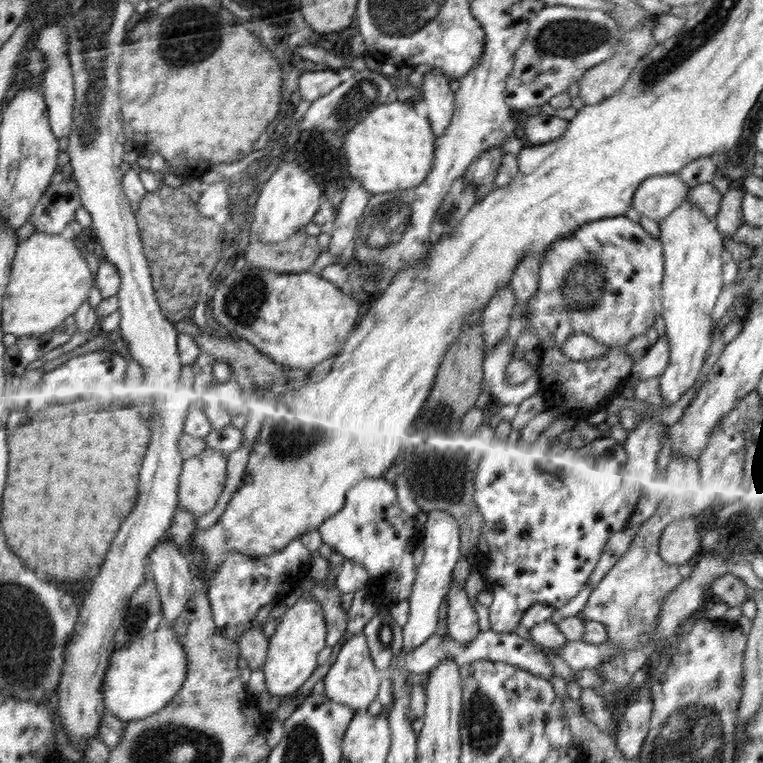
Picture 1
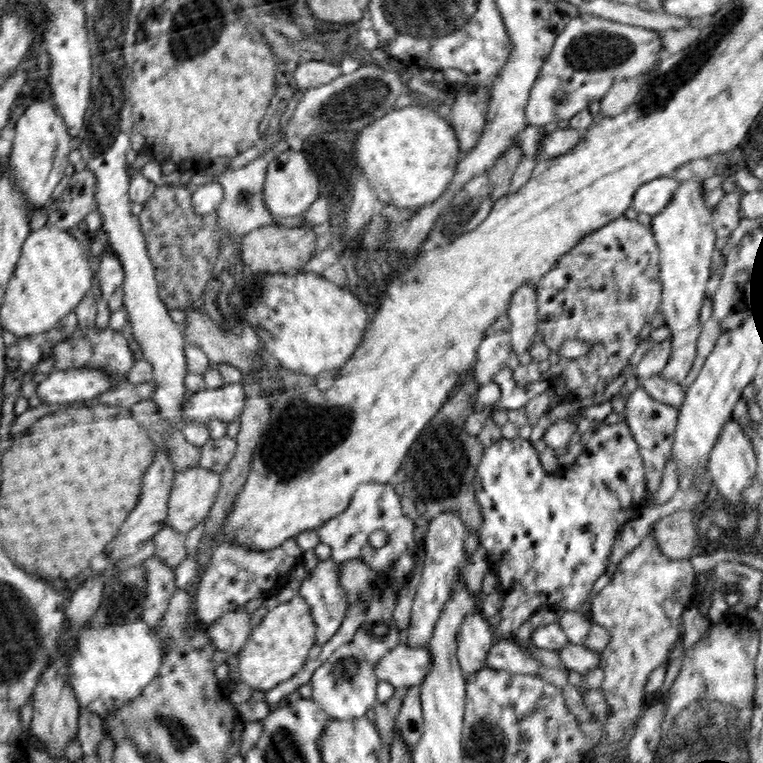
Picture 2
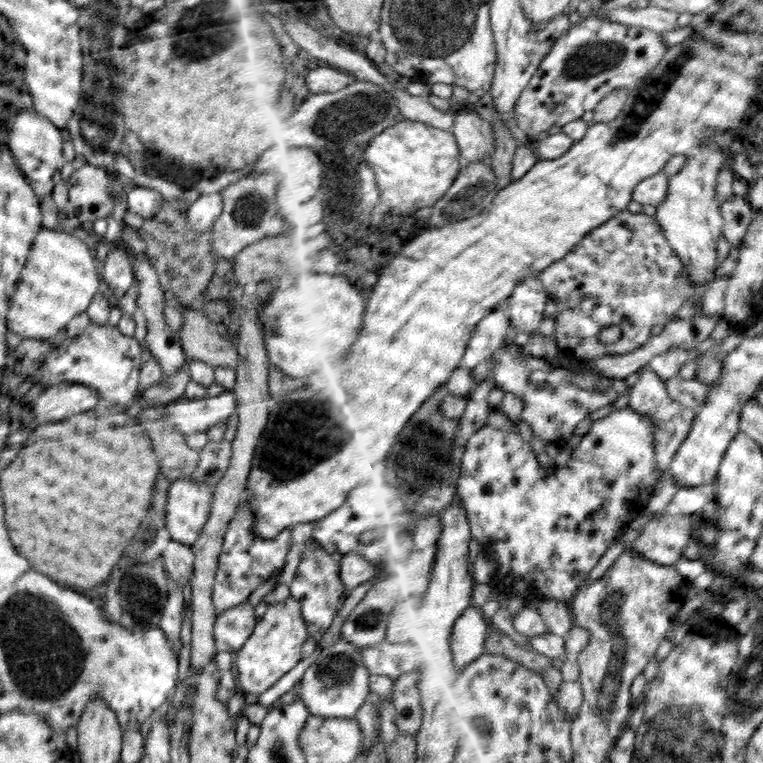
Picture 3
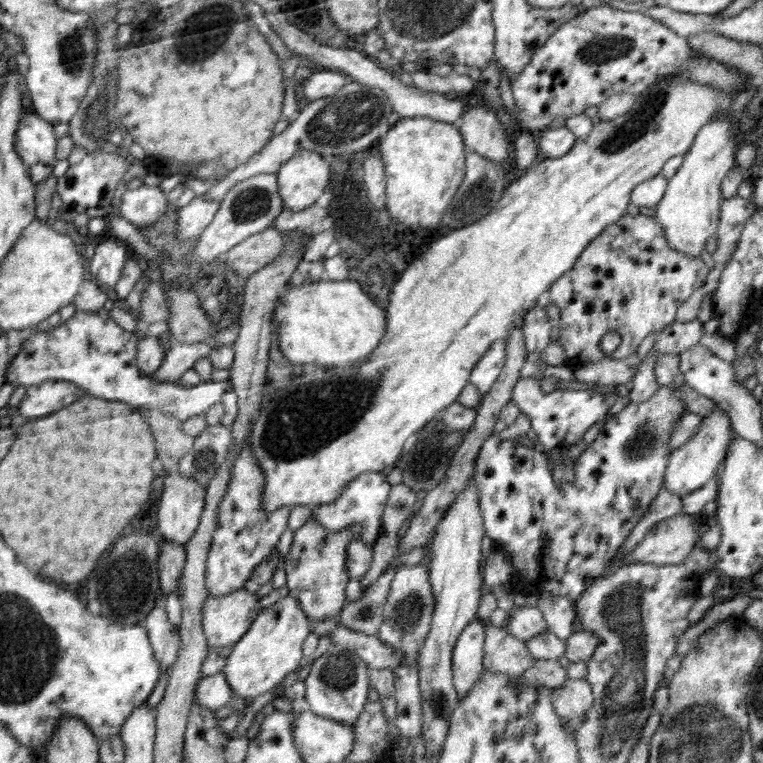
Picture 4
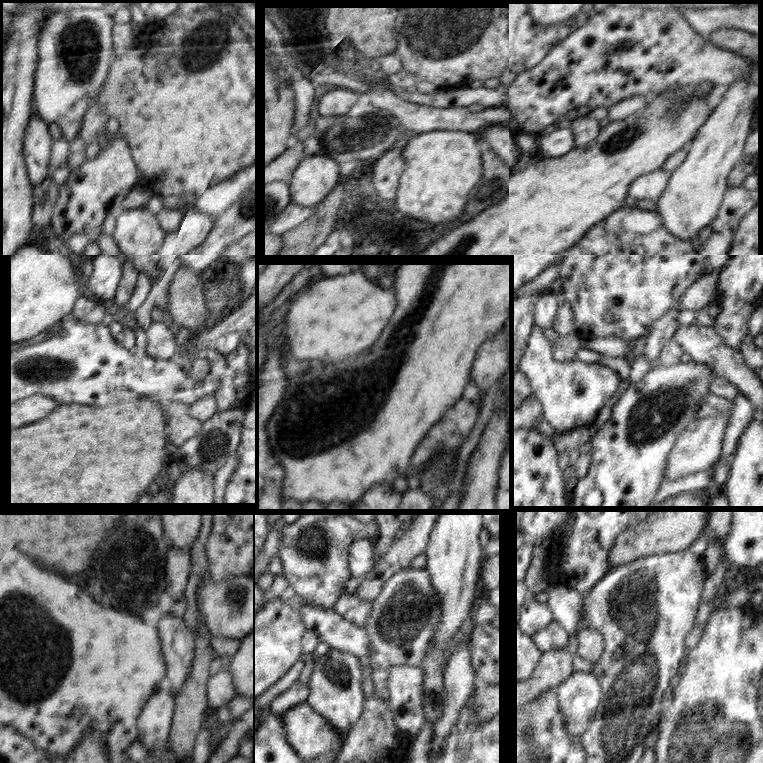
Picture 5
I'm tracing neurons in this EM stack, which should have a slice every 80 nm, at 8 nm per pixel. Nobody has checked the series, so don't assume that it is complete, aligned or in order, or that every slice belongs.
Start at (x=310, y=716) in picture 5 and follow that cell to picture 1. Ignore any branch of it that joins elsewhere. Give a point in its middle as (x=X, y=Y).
(x=367, y=742)

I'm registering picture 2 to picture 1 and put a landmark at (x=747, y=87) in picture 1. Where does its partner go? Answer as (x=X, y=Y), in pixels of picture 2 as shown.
(x=754, y=97)

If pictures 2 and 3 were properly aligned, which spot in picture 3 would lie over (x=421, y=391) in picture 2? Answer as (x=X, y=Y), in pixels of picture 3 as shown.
(x=408, y=373)

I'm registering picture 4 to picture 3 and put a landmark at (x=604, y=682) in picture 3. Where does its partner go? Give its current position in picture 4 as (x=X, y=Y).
(x=619, y=682)

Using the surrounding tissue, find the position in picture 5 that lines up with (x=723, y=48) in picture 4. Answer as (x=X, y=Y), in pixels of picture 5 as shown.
(x=736, y=40)

